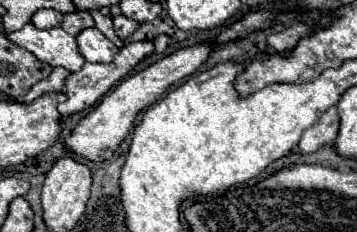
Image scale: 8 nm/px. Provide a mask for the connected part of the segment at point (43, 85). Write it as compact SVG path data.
M54 68L54 72L52 72L48 78L40 80L36 86L32 86L24 96L20 96L20 98L18 98L18 102L30 104L30 102L34 102L36 98L40 98L40 96L44 96L44 94L60 92L60 88L64 86L64 80L66 80L66 76L68 76L68 74L70 74L70 72L68 72L68 70L64 70L64 68Z

